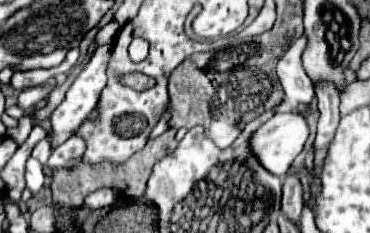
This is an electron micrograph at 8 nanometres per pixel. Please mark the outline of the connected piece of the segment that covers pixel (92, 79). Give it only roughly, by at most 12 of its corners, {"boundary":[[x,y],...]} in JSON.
{"boundary":[[100,46],[54,110],[54,148],[94,110],[110,46]]}

